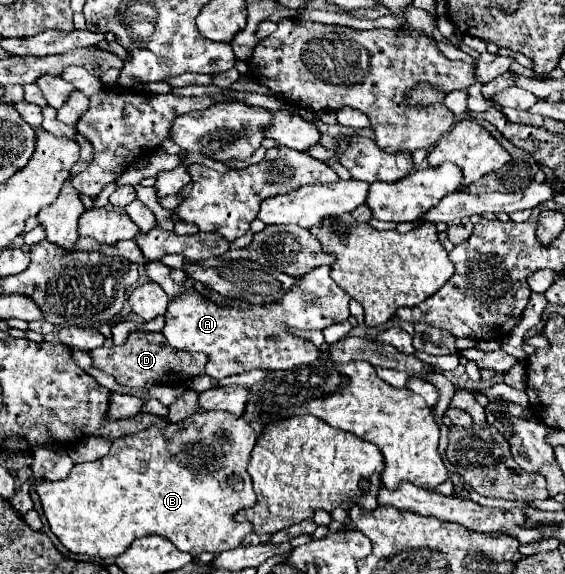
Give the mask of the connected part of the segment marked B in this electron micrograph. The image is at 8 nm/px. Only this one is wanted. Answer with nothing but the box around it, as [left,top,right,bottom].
[35,412,257,558]

